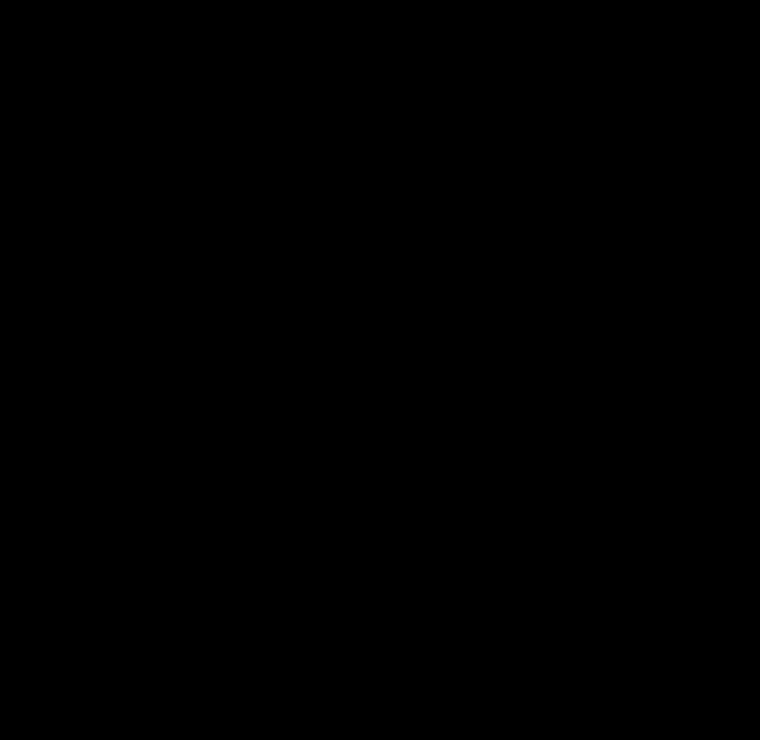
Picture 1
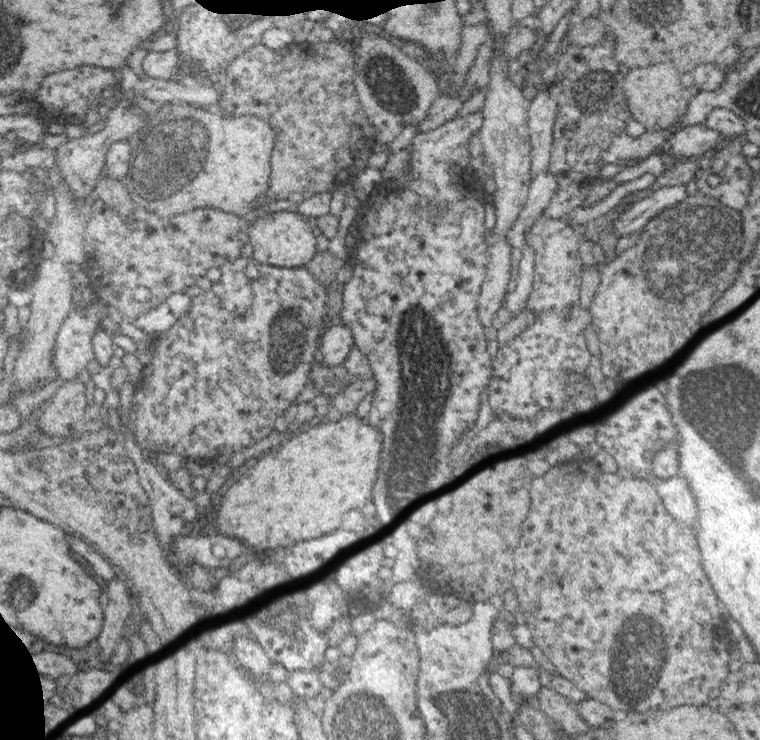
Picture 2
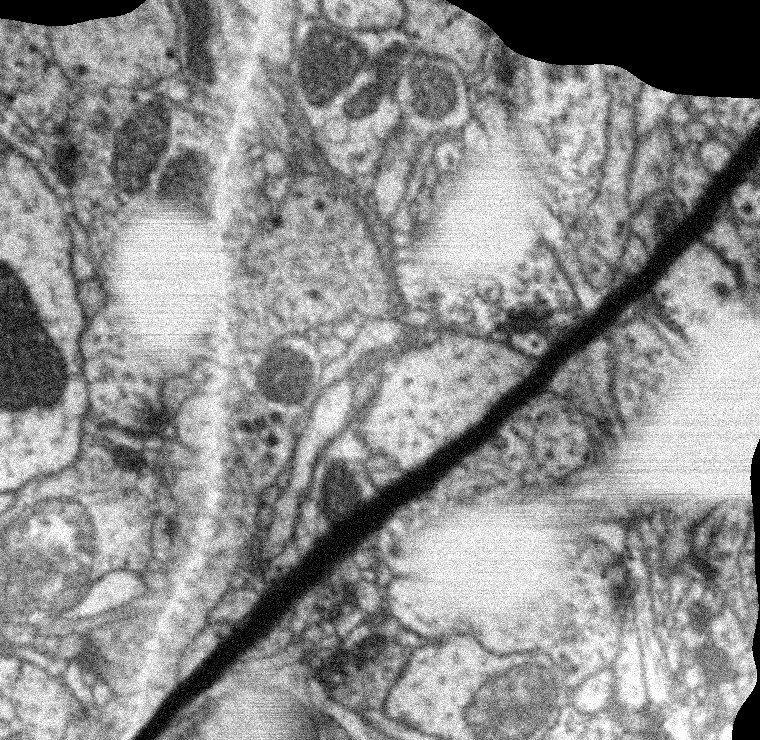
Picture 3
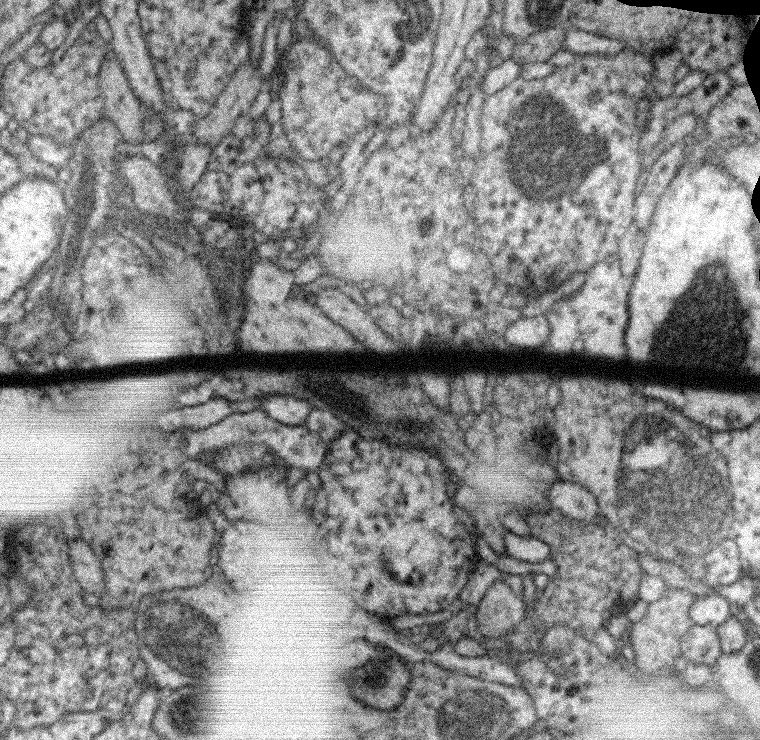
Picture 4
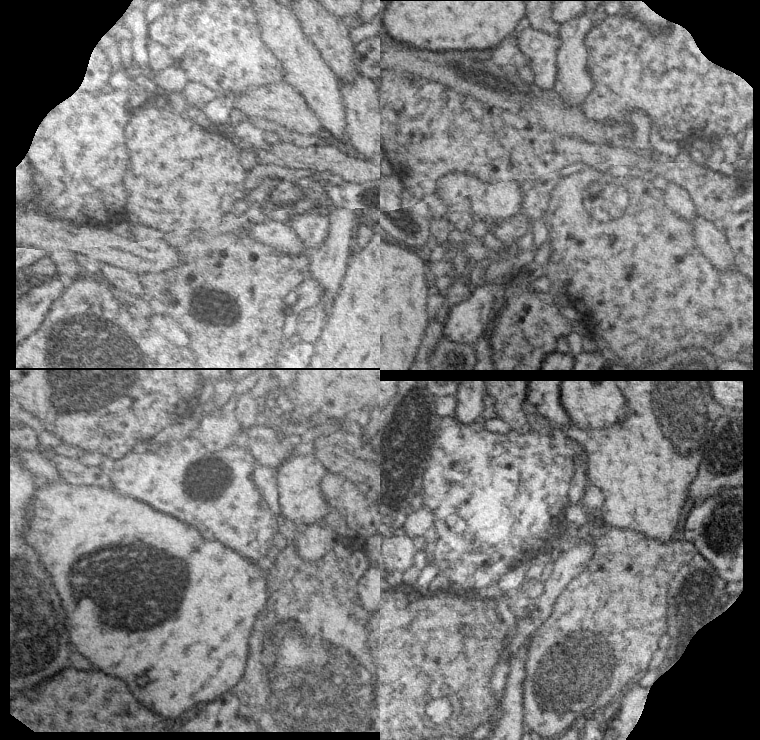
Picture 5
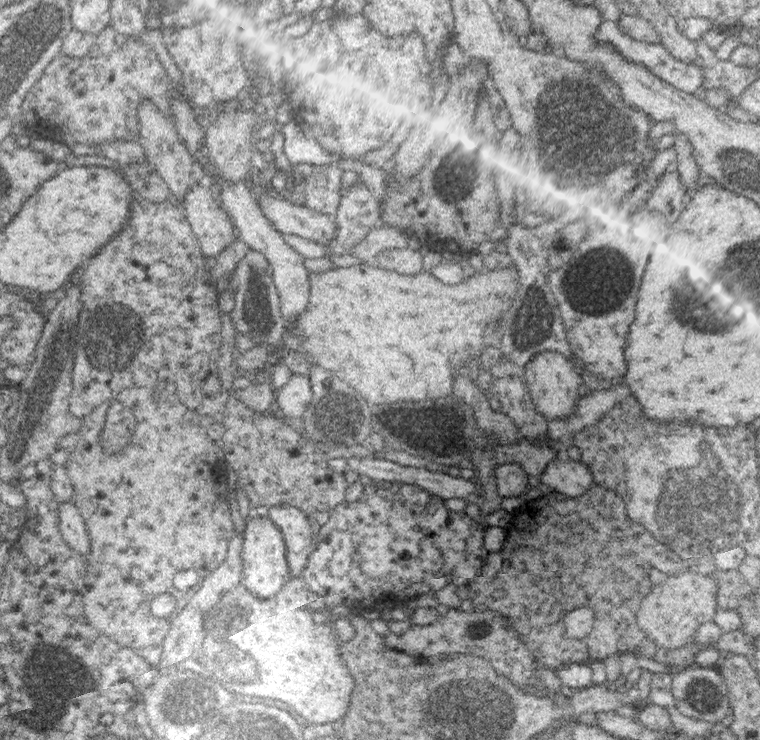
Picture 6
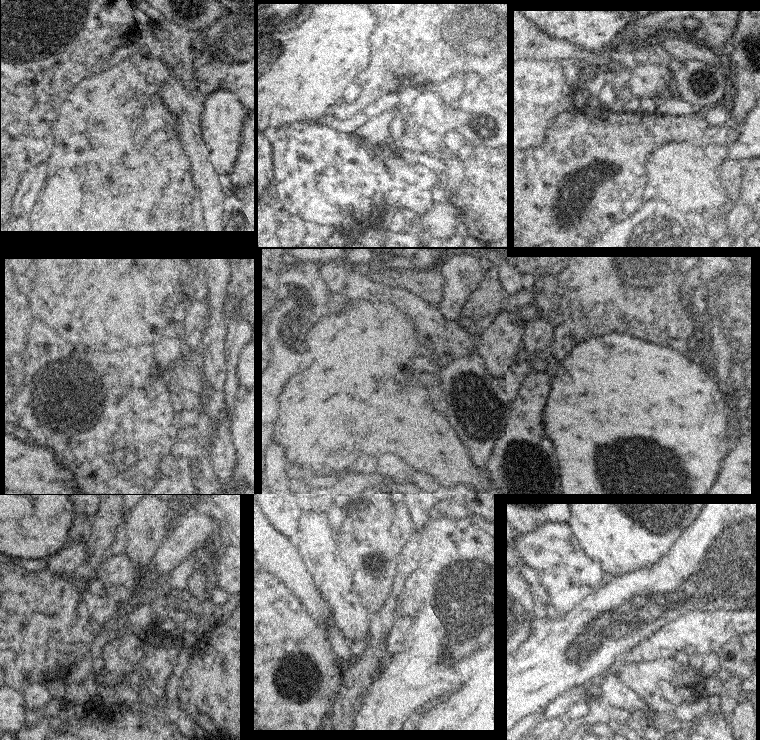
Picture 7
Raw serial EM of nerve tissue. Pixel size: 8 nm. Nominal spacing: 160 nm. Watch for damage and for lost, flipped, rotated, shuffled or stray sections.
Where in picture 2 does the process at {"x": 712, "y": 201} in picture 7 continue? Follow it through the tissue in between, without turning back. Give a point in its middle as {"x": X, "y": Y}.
{"x": 655, "y": 95}

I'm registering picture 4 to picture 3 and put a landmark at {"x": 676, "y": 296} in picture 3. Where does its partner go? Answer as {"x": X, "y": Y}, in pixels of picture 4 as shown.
{"x": 36, "y": 229}

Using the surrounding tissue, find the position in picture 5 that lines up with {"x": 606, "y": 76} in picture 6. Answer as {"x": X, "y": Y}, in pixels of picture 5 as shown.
{"x": 45, "y": 349}

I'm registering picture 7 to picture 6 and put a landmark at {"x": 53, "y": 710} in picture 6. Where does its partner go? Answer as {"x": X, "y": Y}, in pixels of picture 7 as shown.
{"x": 72, "y": 1}

